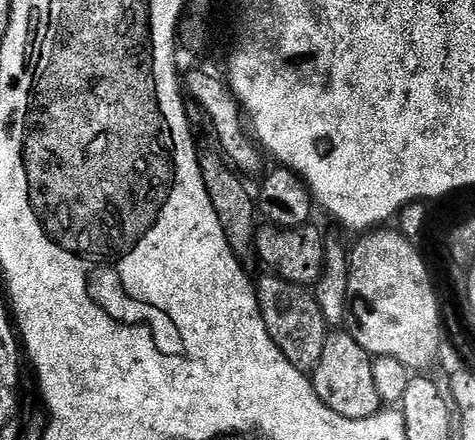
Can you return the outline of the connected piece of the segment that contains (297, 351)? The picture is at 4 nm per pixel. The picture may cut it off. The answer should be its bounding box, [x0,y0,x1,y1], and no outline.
[255,274,328,372]

